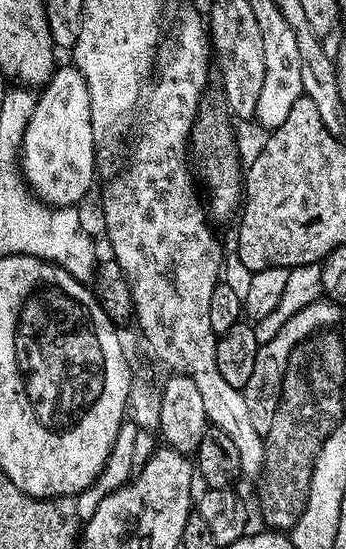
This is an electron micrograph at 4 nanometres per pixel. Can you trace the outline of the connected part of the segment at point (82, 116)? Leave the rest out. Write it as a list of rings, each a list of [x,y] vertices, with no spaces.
[[[75,65],[57,66],[50,81],[37,94],[30,125],[26,125],[24,140],[20,146],[20,174],[27,186],[49,207],[76,207],[88,195],[96,179],[98,152],[94,141],[94,125],[90,115],[90,89]]]

